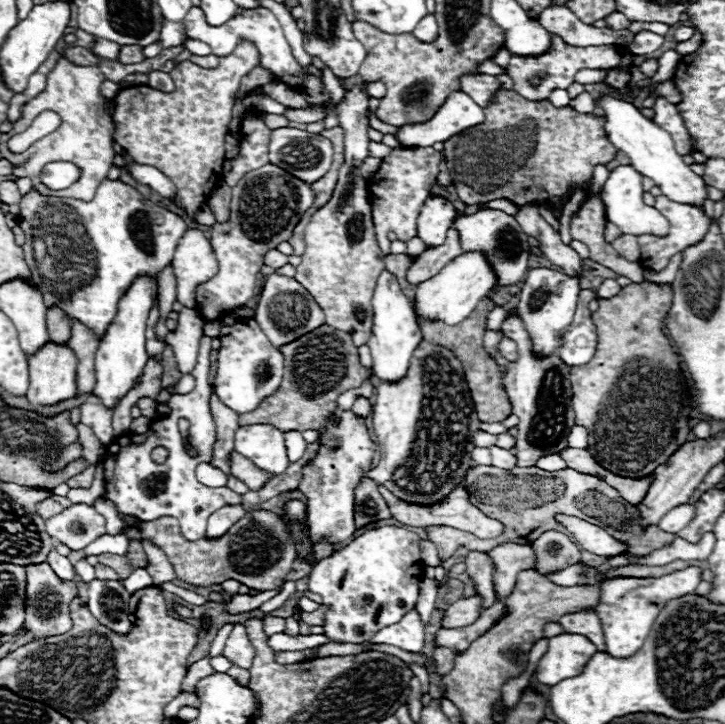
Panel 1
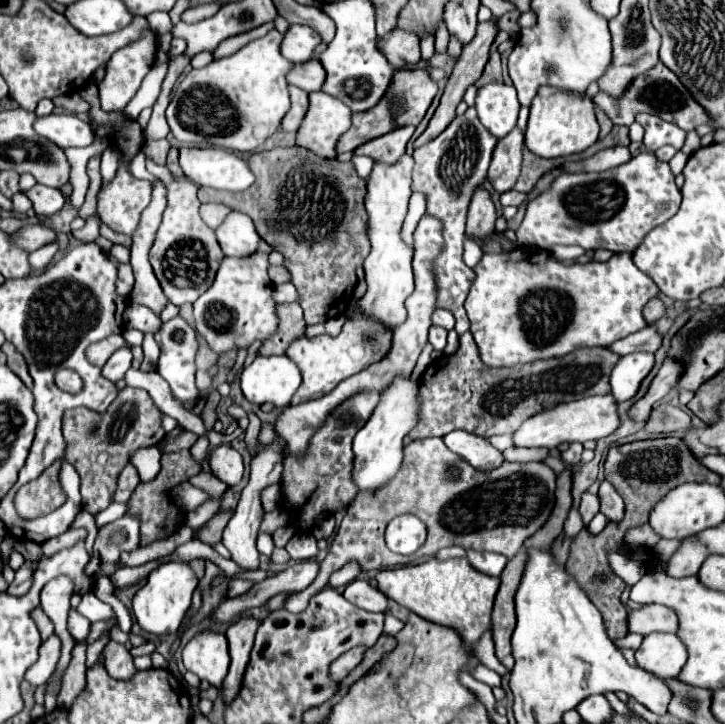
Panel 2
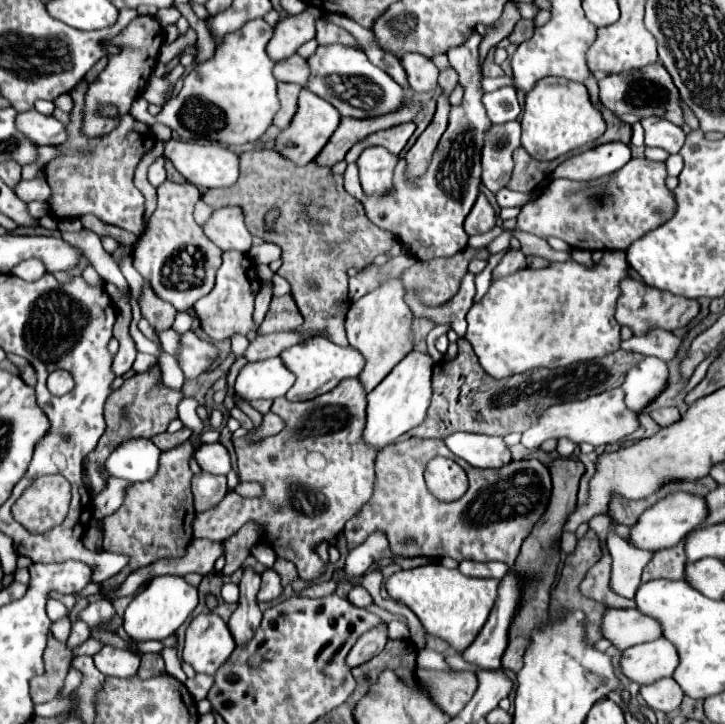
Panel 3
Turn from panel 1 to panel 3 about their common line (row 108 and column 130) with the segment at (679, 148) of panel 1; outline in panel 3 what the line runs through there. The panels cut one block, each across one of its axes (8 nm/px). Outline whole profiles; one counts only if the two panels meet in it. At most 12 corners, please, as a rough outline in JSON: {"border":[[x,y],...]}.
{"border":[[114,646],[94,654],[108,678],[136,676],[140,656]]}

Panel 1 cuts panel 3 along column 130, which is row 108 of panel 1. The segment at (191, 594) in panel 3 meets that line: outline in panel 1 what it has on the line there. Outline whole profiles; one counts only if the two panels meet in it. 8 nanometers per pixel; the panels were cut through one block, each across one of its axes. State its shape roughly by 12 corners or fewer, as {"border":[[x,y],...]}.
{"border":[[598,98],[608,140],[674,202],[698,204],[706,182],[640,108]]}

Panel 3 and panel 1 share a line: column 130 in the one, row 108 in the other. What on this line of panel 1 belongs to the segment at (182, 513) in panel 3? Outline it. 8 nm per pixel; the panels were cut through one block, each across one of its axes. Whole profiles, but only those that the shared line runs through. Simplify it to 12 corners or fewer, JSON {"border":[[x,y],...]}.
{"border":[[500,88],[444,142],[464,204],[558,202],[616,148],[604,118]]}

